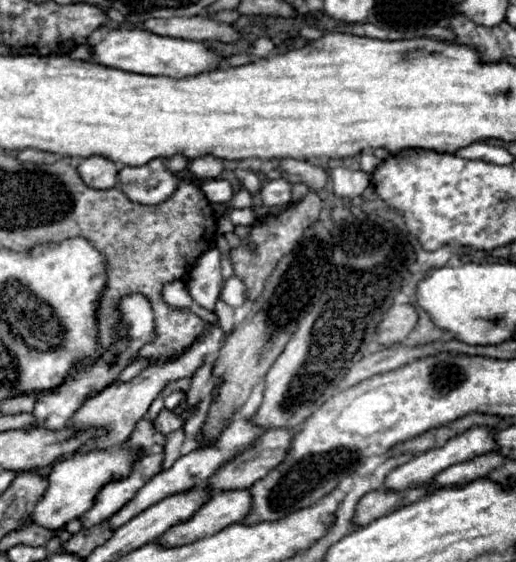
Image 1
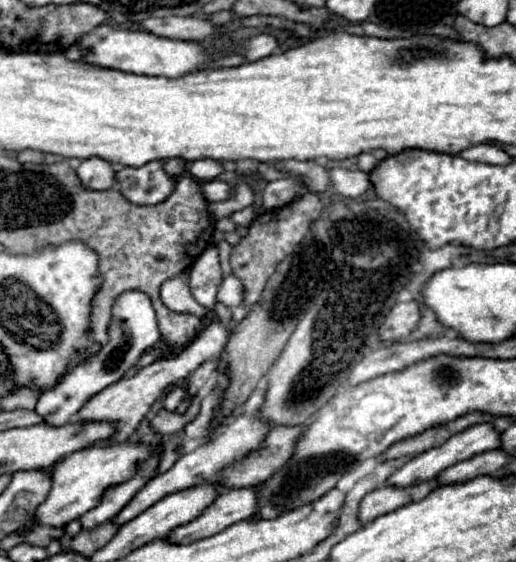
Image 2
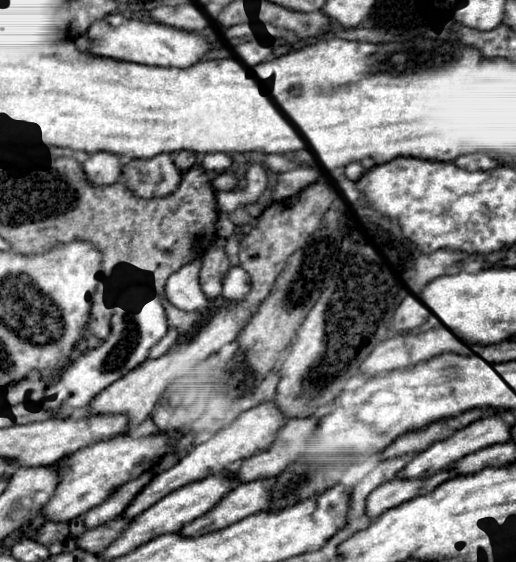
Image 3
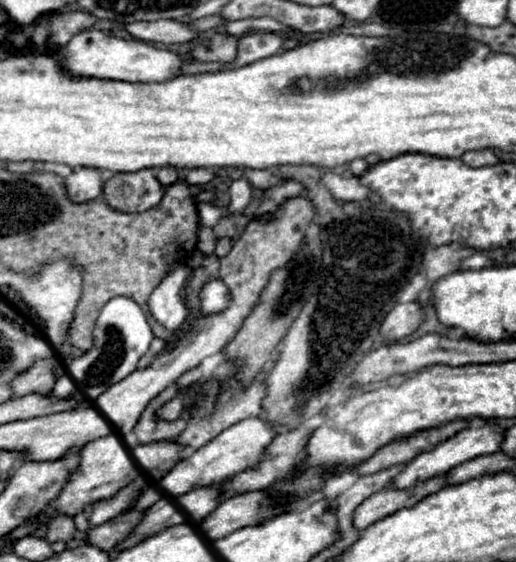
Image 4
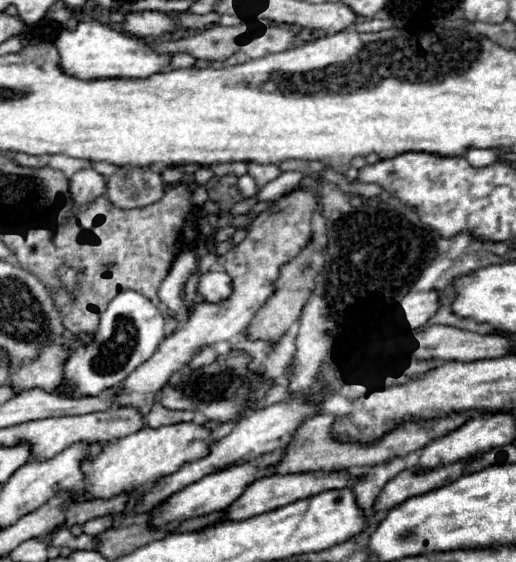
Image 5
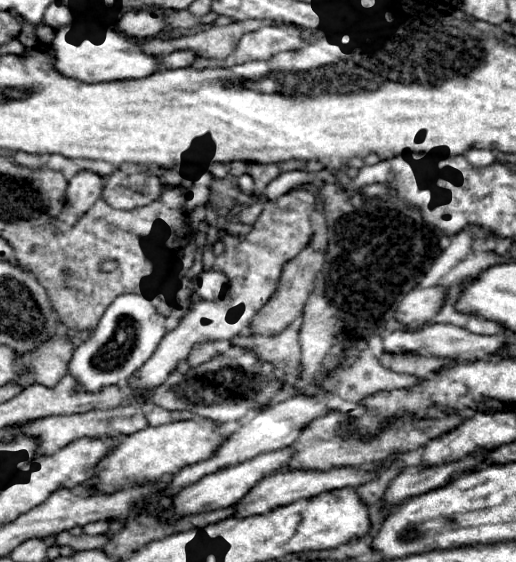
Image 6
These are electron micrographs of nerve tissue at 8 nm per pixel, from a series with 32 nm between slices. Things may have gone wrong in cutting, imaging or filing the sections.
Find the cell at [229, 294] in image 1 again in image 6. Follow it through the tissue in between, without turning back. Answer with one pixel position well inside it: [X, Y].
[210, 286]

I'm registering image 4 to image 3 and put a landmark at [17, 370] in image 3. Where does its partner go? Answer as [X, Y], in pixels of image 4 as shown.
[23, 364]

